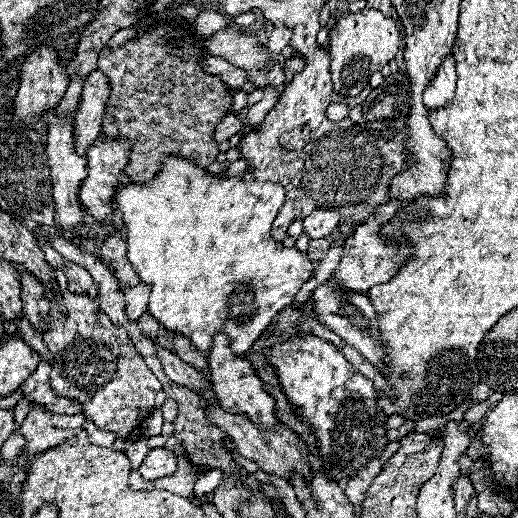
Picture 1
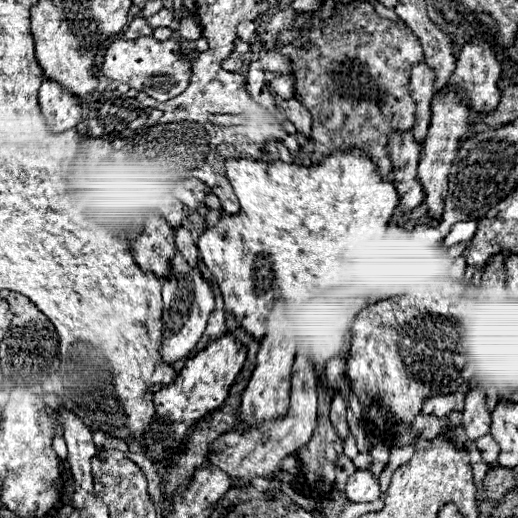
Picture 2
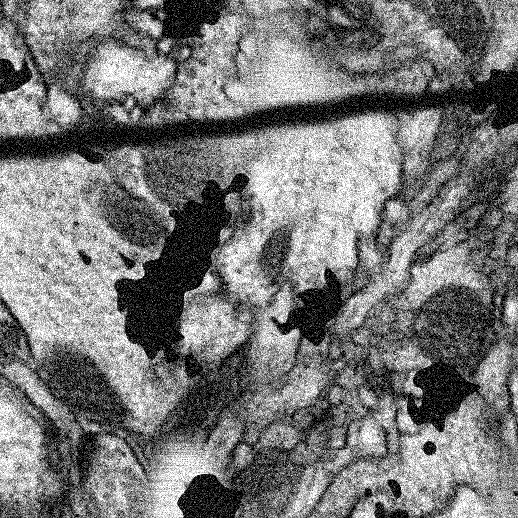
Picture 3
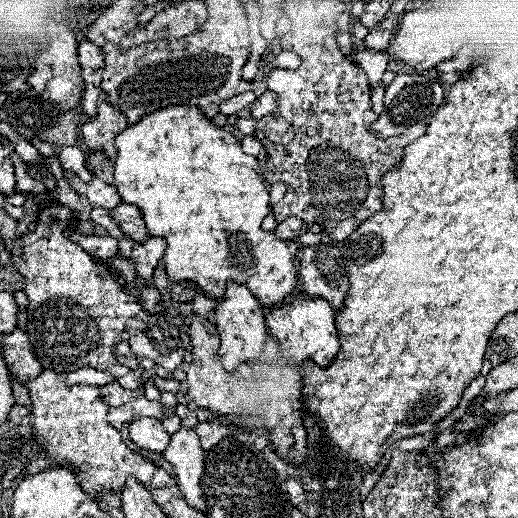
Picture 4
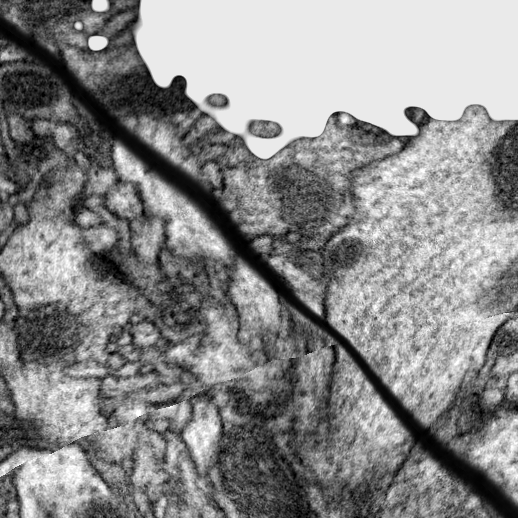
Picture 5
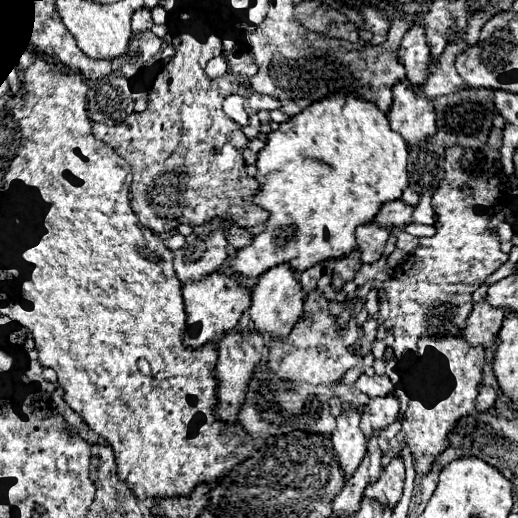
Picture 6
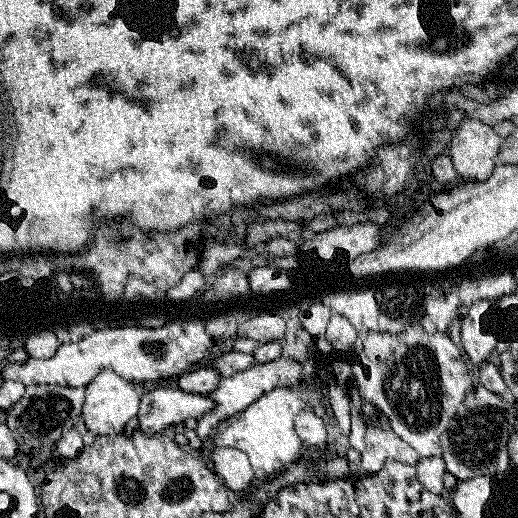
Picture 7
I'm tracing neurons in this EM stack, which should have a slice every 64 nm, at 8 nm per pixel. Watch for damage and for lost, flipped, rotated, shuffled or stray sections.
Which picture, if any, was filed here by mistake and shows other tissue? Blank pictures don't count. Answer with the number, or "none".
7

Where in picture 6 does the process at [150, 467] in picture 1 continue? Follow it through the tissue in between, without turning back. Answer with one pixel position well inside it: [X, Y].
[379, 412]

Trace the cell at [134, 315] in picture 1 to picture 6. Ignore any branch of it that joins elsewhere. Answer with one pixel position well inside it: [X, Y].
[371, 239]

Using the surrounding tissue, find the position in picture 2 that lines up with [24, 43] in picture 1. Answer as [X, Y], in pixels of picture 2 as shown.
[497, 50]

